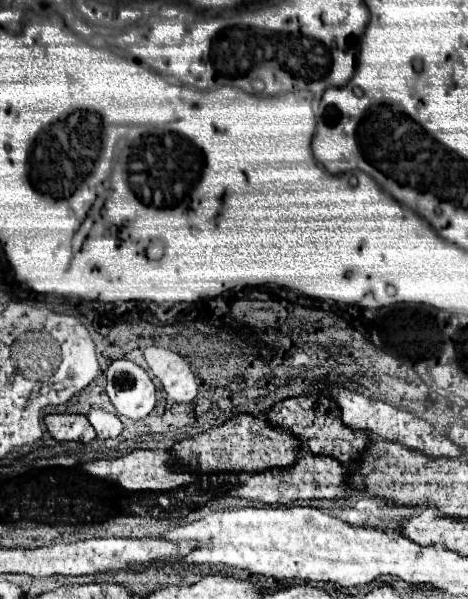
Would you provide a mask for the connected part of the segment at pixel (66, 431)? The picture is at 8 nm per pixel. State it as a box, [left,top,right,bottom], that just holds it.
[45,413,95,443]

